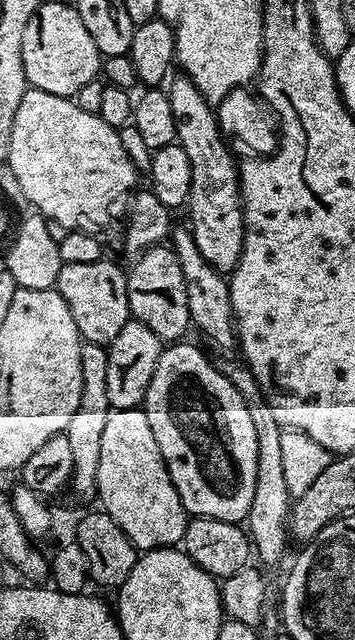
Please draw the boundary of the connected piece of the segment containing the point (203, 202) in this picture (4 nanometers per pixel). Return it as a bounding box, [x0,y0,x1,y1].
[167,74,245,274]

